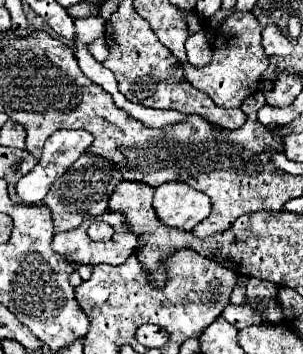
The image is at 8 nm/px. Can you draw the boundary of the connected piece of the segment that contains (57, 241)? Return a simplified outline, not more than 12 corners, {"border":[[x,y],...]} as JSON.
{"border":[[106,213],[116,233],[88,237],[88,221],[56,233],[52,249],[68,263],[122,265],[136,251],[120,213]]}

